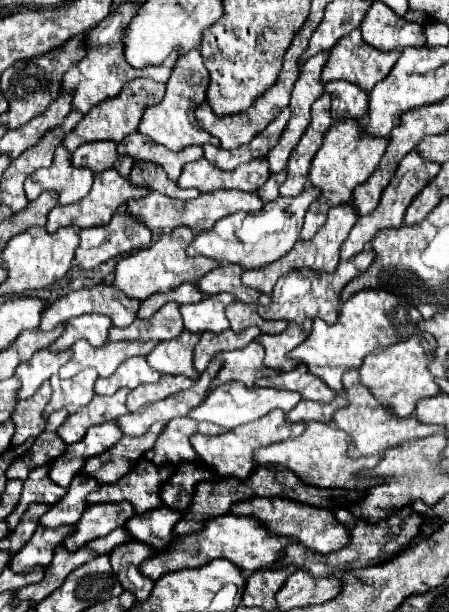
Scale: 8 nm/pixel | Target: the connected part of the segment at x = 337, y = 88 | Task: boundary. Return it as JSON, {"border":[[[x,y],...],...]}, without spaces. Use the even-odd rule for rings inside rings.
{"border":[[[329,82],[325,92],[331,96],[331,118],[333,120],[363,120],[367,114],[367,94],[355,84]]]}

